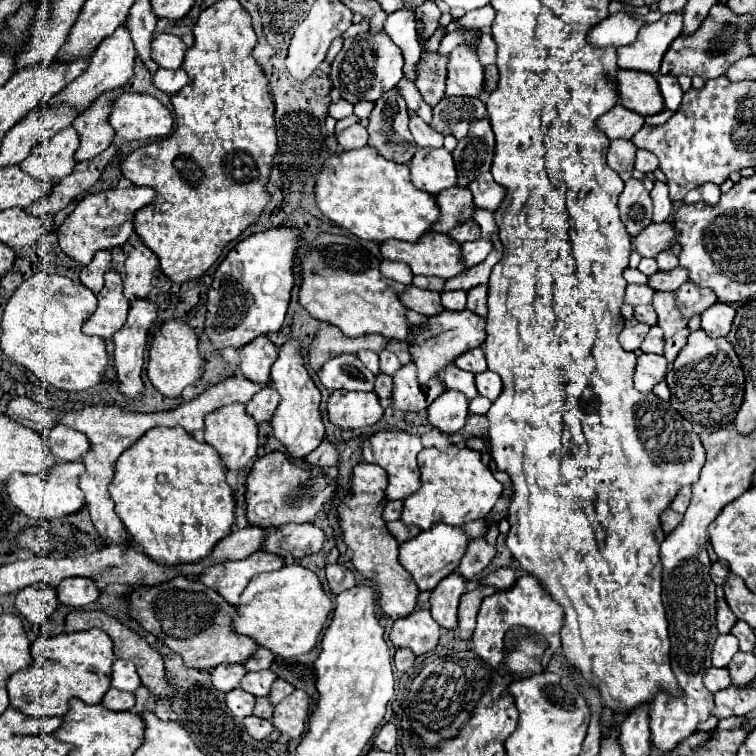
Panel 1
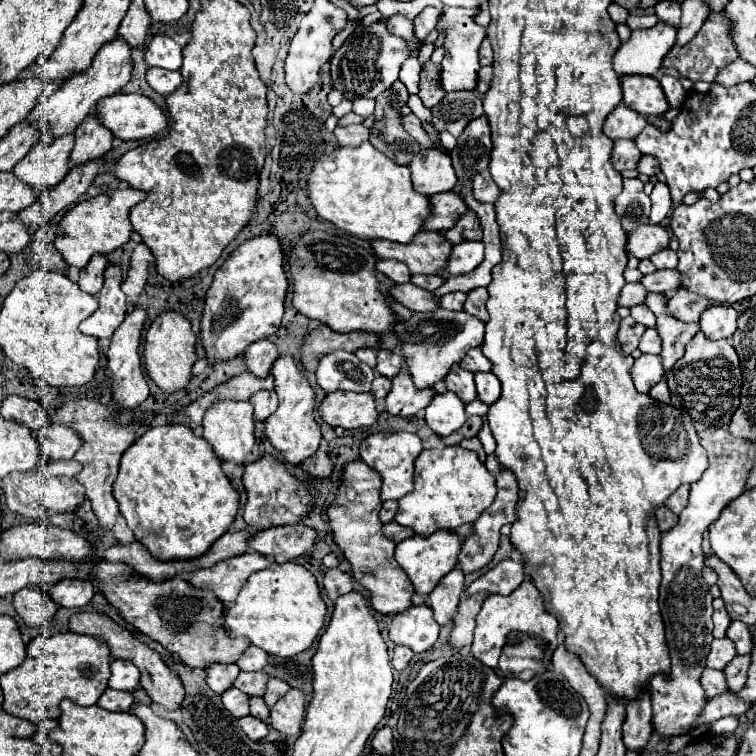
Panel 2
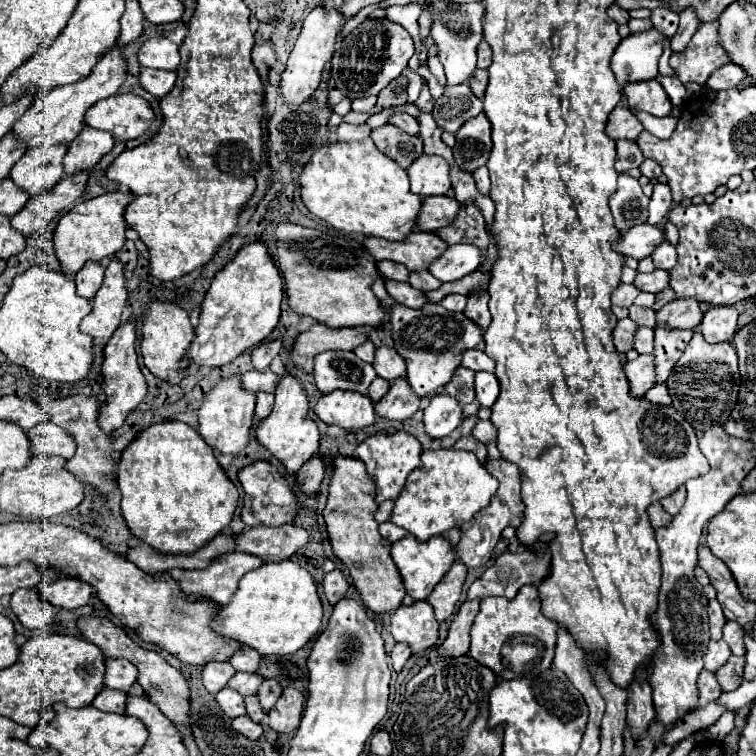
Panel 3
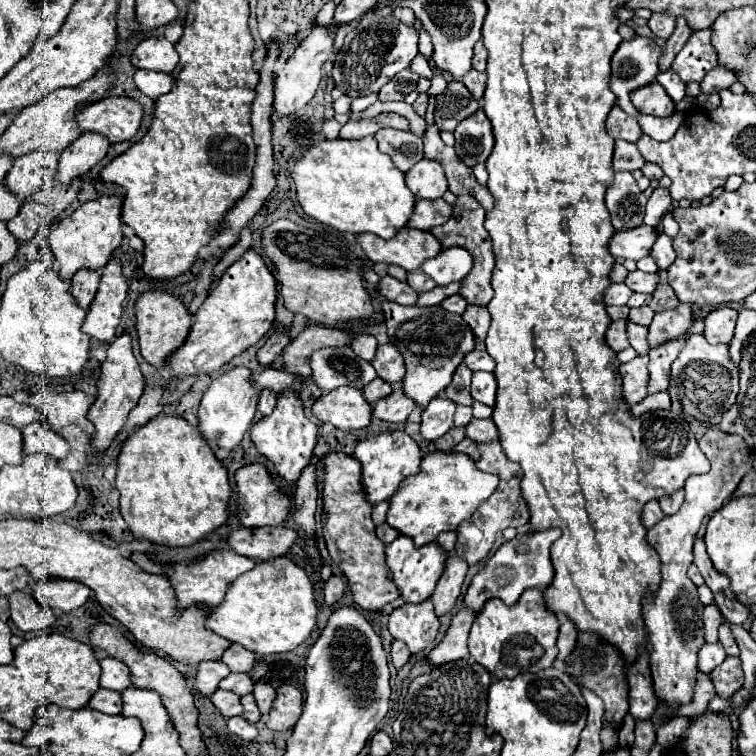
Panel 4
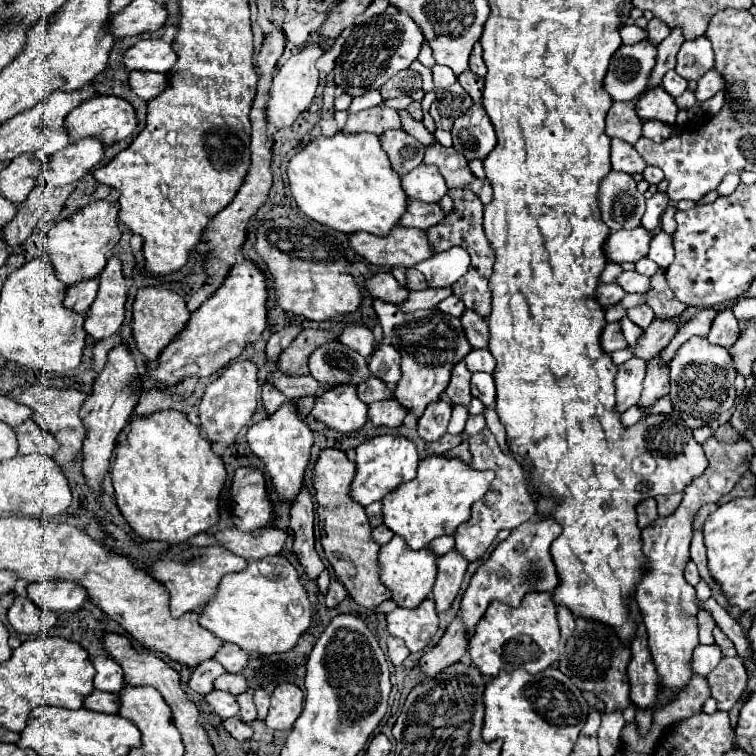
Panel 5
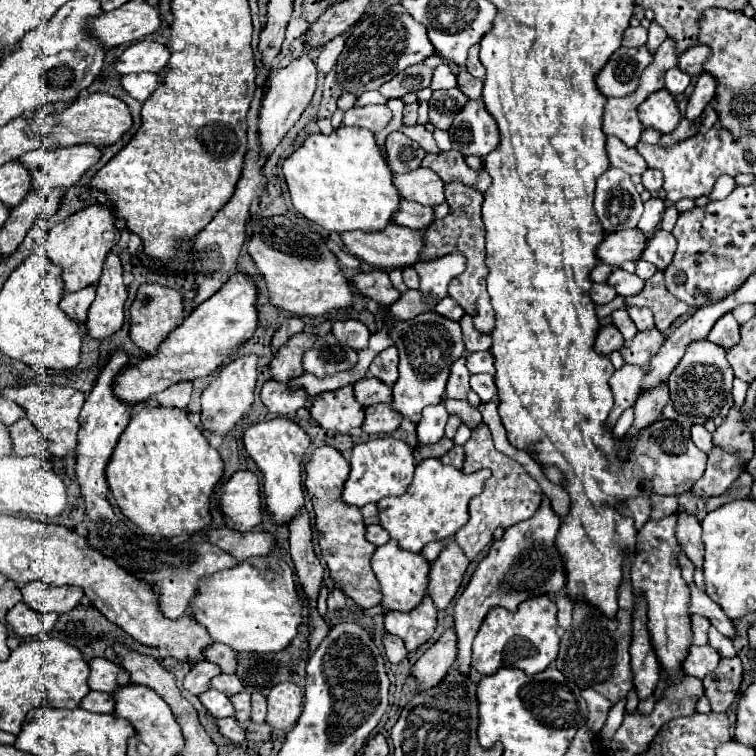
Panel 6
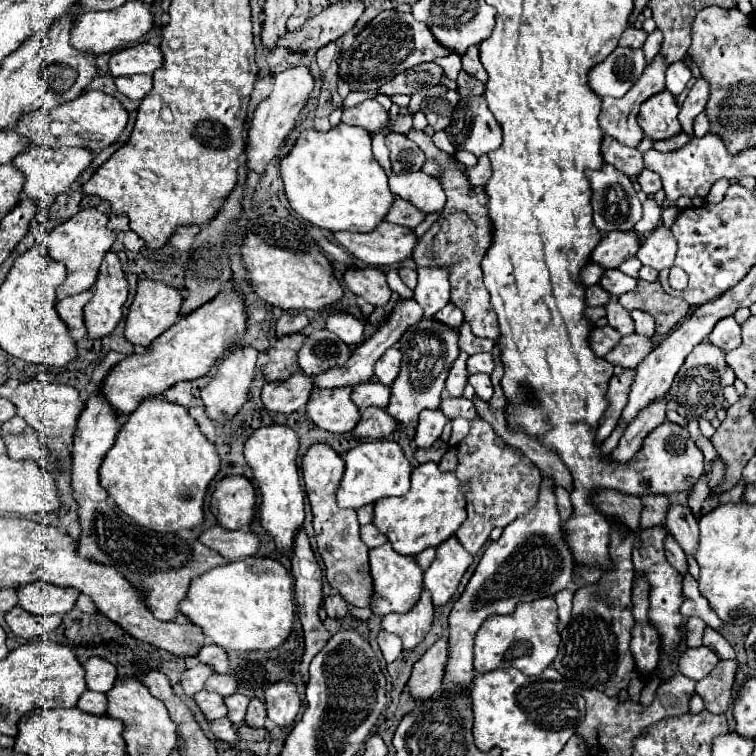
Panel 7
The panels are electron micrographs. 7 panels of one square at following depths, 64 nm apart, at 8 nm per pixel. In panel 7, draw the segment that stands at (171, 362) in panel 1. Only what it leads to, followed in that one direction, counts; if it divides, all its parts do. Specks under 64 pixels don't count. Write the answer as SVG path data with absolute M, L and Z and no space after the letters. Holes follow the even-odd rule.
M140 280L136 298L128 308L126 324L124 324L124 336L128 342L138 344L138 346L150 346L152 340L156 340L162 332L166 332L172 324L180 320L180 306L182 306L182 296L176 288L160 282L160 280Z

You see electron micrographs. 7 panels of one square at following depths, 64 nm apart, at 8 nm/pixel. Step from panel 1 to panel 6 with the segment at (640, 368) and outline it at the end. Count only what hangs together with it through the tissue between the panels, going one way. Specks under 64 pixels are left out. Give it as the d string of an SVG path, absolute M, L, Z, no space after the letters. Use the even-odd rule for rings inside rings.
M624 364L620 370L616 370L612 374L610 388L612 388L612 394L614 394L614 408L610 410L610 416L604 424L604 428L608 428L608 430L614 428L620 414L634 404L638 390L640 390L642 376L644 376L644 368L630 366L630 364Z

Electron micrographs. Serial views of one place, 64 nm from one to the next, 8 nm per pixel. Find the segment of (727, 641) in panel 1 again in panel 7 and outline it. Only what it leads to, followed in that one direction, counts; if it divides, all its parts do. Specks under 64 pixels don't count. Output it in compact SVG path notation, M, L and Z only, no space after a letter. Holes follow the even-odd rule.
M706 646L688 648L682 652L678 660L678 670L692 680L702 680L712 672L716 662L718 662L718 656L710 648Z

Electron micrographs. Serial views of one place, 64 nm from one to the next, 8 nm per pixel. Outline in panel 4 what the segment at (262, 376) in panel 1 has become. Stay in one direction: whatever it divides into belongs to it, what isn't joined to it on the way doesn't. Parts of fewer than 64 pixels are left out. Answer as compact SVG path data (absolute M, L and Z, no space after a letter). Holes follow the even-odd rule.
M274 332L268 340L266 340L266 344L258 350L258 362L262 364L262 366L268 366L270 362L274 362L278 356L280 356L280 352L290 344L290 336L288 336L288 332Z

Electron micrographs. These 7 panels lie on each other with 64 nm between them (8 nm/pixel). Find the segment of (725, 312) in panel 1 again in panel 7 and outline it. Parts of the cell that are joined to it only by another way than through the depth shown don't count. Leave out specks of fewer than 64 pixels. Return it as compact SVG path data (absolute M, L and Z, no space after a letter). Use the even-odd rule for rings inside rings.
M728 316L728 318L720 320L720 322L716 324L716 328L710 332L708 340L710 340L714 346L722 348L724 352L730 352L730 350L738 348L738 346L740 346L740 342L742 342L738 322L736 322L732 316Z

